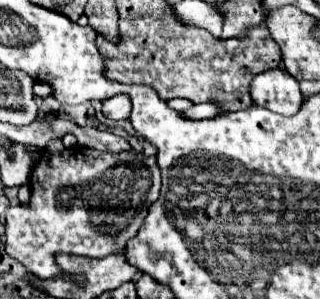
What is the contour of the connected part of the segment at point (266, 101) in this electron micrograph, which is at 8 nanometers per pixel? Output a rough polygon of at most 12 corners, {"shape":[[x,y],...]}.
{"shape":[[279,67],[253,77],[259,107],[295,115],[299,81]]}

